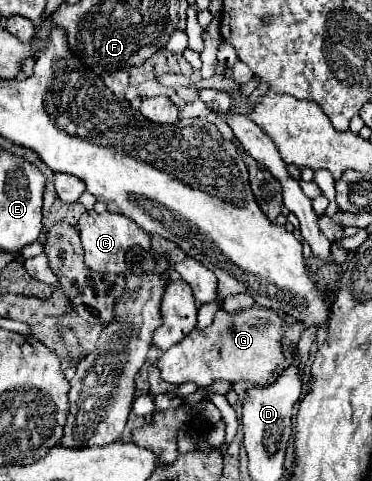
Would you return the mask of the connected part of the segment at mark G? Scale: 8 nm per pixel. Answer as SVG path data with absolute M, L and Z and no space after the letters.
M245 309L237 313L217 311L213 323L207 329L193 329L183 341L159 355L157 367L161 371L161 379L171 385L193 381L199 387L209 387L219 379L229 383L269 383L277 375L277 367L285 365L279 343L283 331L283 321L269 309Z

